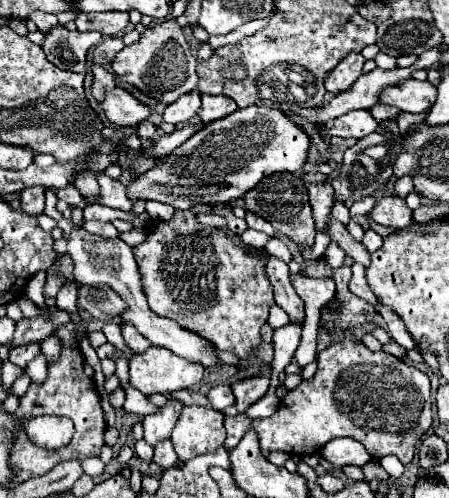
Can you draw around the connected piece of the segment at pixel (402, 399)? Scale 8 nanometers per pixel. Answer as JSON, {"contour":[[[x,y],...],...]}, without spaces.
{"contour":[[[344,338],[318,354],[314,378],[302,380],[298,388],[286,392],[278,410],[268,418],[250,420],[244,414],[226,416],[224,448],[232,450],[244,436],[246,428],[256,428],[262,452],[282,450],[288,454],[316,454],[334,438],[354,438],[364,444],[376,460],[394,454],[404,466],[414,458],[416,442],[432,426],[430,378],[406,362],[382,350],[372,352],[362,342]]]}

